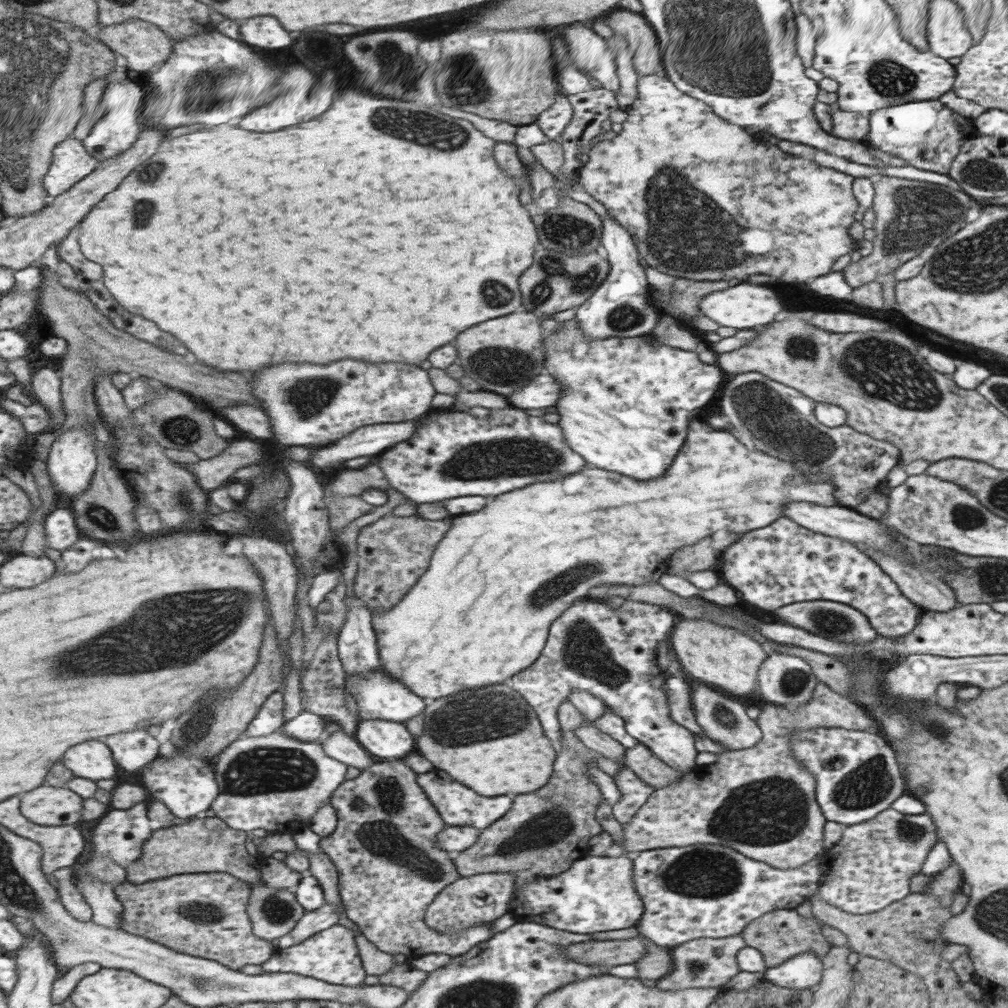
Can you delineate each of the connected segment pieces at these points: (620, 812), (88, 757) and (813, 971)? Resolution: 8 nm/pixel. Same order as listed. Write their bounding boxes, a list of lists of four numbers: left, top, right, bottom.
[[613,768,655,824],[66,740,119,780],[764,952,823,989]]

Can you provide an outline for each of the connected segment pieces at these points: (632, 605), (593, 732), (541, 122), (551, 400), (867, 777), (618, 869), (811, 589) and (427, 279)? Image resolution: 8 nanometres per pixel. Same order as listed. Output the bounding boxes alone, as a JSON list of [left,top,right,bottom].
[[509,598,698,771],[577,721,627,763],[534,91,577,140],[508,376,560,410],[790,728,906,826],[508,855,645,935],[721,516,922,638],[79,90,540,372]]

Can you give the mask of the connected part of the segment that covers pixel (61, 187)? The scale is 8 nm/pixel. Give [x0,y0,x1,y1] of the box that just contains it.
[45,136,101,198]

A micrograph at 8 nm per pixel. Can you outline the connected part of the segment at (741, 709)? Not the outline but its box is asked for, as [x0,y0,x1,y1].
[693,682,764,751]

